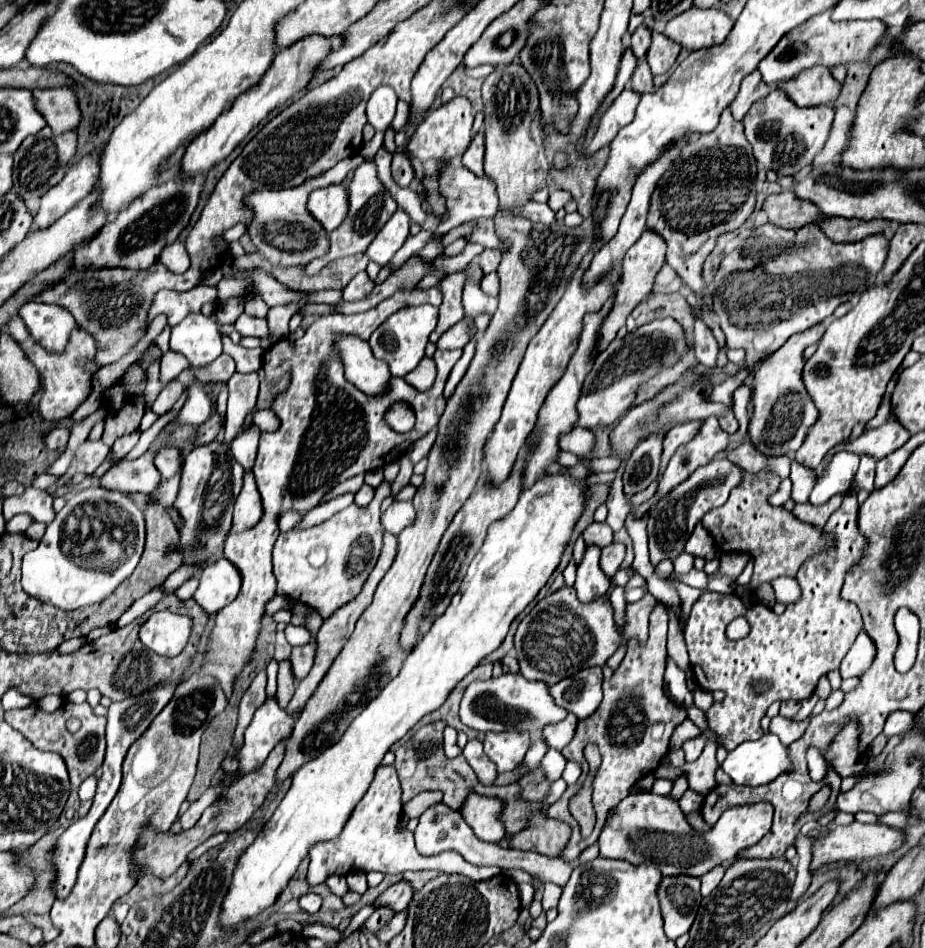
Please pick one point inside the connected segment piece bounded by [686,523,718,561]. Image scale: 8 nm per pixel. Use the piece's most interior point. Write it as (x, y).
(700, 545)

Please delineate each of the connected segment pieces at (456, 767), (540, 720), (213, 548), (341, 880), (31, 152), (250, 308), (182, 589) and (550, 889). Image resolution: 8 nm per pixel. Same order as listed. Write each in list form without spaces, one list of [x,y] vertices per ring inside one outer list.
[[[436,721],[420,727],[410,741],[398,747],[394,767],[398,771],[398,779],[402,785],[402,803],[408,803],[420,791],[444,791],[442,803],[454,811],[462,811],[466,797],[480,787],[474,771],[468,763],[450,763],[450,759],[442,751],[442,731],[446,723]]]
[[[504,673],[498,679],[474,681],[468,685],[462,705],[460,705],[460,721],[476,731],[526,731],[530,735],[538,735],[544,725],[558,723],[566,717],[566,711],[556,707],[554,699],[548,693],[548,687],[542,681],[528,681],[520,673]]]
[[[212,441],[192,449],[184,457],[180,491],[174,501],[174,509],[180,517],[180,539],[168,545],[168,551],[180,551],[184,555],[182,565],[210,565],[222,557],[224,541],[232,529],[232,507],[242,489],[242,477],[244,471],[234,461],[226,443]]]
[[[330,875],[328,879],[326,879],[326,885],[328,885],[328,889],[332,889],[338,897],[342,897],[346,891],[348,891],[348,885],[346,885],[346,877],[344,875]]]
[[[44,127],[36,135],[24,139],[24,143],[14,153],[14,191],[28,203],[32,209],[40,197],[54,187],[66,173],[72,157],[76,153],[76,131],[68,131],[62,135],[54,135],[50,127]]]
[[[254,295],[252,299],[246,301],[246,313],[248,313],[248,315],[254,315],[254,317],[266,317],[268,305],[266,305],[258,295]]]
[[[198,575],[190,577],[184,585],[180,585],[180,587],[174,591],[174,595],[176,595],[180,601],[186,601],[186,599],[190,599],[190,597],[194,595],[196,587],[198,587]]]
[[[544,883],[544,891],[542,897],[542,908],[544,911],[557,907],[560,896],[562,894],[562,887],[554,885],[554,883]]]

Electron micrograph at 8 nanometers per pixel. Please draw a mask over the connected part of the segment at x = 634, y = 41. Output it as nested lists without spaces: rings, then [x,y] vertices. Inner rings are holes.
[[[640,25],[630,39],[630,49],[636,57],[644,57],[648,47],[650,47],[650,31],[644,25]]]

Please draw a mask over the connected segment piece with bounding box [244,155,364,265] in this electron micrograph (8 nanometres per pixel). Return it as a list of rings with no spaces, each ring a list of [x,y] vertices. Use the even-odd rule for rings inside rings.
[[[354,155],[348,159],[342,159],[336,167],[326,171],[324,175],[316,179],[308,179],[300,187],[282,189],[282,191],[256,191],[244,199],[244,205],[254,213],[252,221],[248,223],[248,237],[256,245],[258,253],[264,255],[270,263],[276,265],[300,265],[308,263],[310,259],[322,257],[328,253],[328,235],[322,229],[322,225],[308,213],[306,201],[308,195],[318,187],[328,187],[336,183],[344,183],[350,169],[356,169],[362,163],[362,155]],[[294,251],[294,253],[290,253]]]

